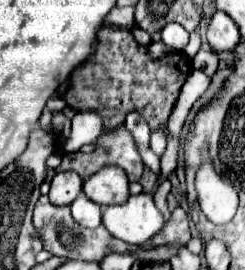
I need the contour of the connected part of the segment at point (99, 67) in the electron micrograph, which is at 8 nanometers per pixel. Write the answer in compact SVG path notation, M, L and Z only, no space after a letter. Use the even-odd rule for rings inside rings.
M106 24L98 32L98 50L94 58L80 66L78 72L72 72L68 88L60 94L60 98L76 112L98 112L106 132L120 128L126 114L138 112L152 132L162 128L164 134L168 134L168 118L190 70L192 64L184 52L170 52L156 60L150 56L148 46L140 46L136 42L130 30Z

